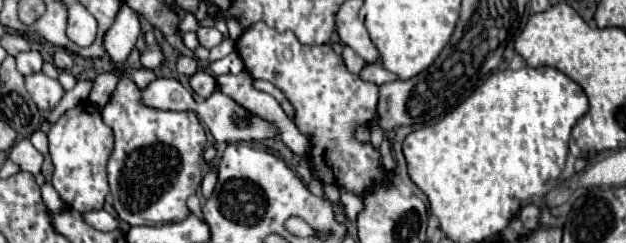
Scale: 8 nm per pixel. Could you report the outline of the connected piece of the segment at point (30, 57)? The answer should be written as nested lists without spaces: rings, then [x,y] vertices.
[[[26,51],[16,57],[16,67],[18,71],[26,77],[32,73],[38,73],[42,69],[42,57],[38,51]]]

